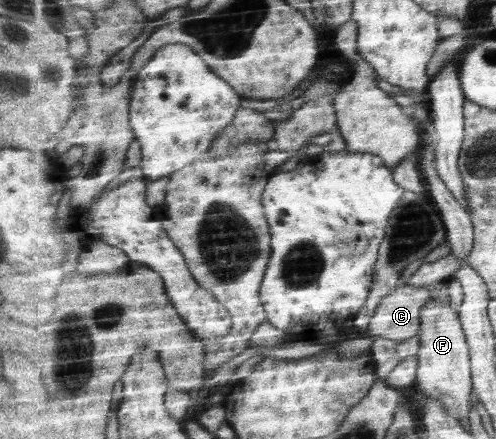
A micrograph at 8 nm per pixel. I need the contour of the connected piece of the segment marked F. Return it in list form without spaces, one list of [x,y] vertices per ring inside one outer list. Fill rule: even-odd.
[[[435,296],[423,312],[422,327],[422,348],[418,355],[421,367],[415,387],[425,392],[427,396],[439,400],[451,417],[470,418],[475,408],[474,372],[470,341],[467,338],[460,311],[451,306],[450,299],[445,300],[441,296]]]

